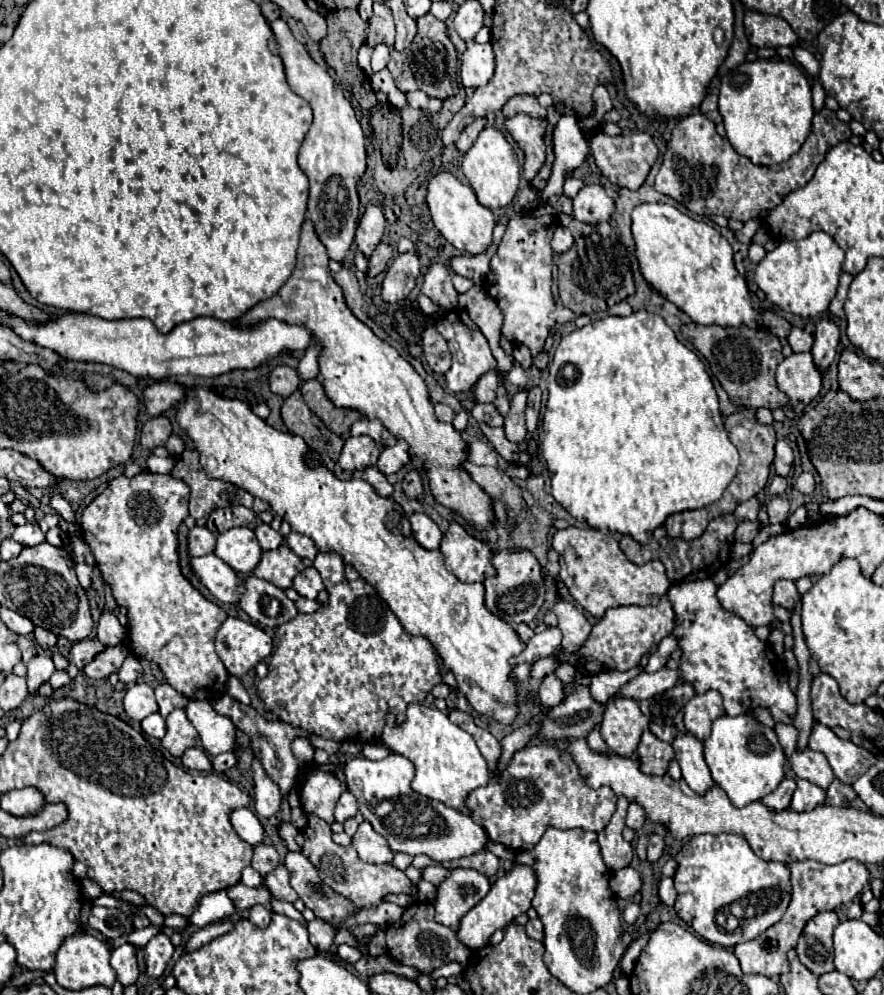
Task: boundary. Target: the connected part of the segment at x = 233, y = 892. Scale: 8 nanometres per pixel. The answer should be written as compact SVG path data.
M238 882L226 892L228 892L228 898L234 902L236 910L250 910L254 904L262 904L264 908L270 908L270 892L266 886L248 888L242 882Z

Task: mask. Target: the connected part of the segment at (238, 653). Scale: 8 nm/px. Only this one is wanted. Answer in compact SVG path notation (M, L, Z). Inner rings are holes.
M228 616L216 634L216 654L230 674L244 676L272 654L272 638L258 626Z

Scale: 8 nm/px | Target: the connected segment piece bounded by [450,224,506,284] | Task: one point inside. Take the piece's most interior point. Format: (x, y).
(474, 268)

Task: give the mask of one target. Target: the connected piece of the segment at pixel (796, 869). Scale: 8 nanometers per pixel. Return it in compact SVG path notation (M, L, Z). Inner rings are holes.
M802 860L802 864L800 862L790 864L790 872L792 872L792 902L790 902L786 914L782 916L782 920L778 924L774 924L772 928L768 928L758 938L734 946L734 954L740 960L744 974L780 976L780 974L788 972L786 954L790 948L796 946L808 920L812 916L816 916L818 912L830 912L830 910L838 908L840 904L852 902L864 888L864 884L868 882L868 870L858 860L844 860L834 866L820 864L816 860Z

